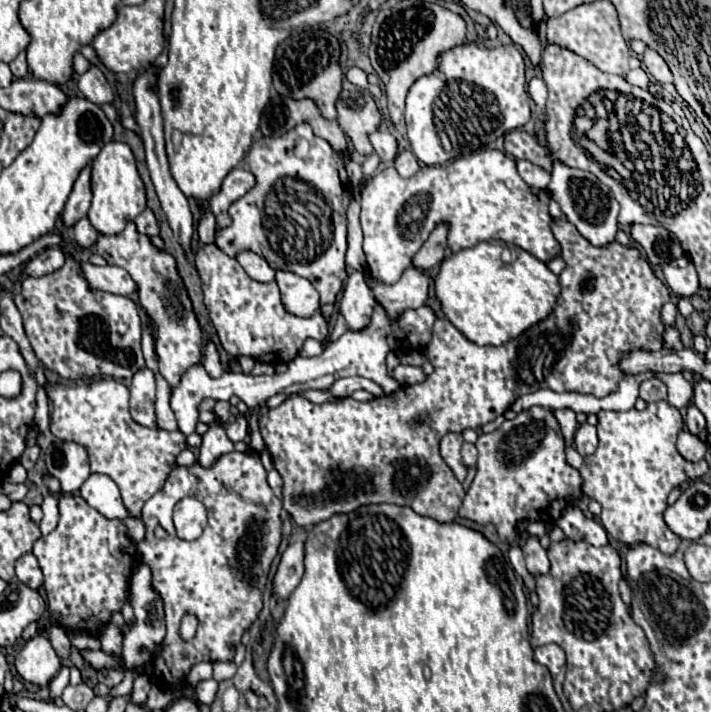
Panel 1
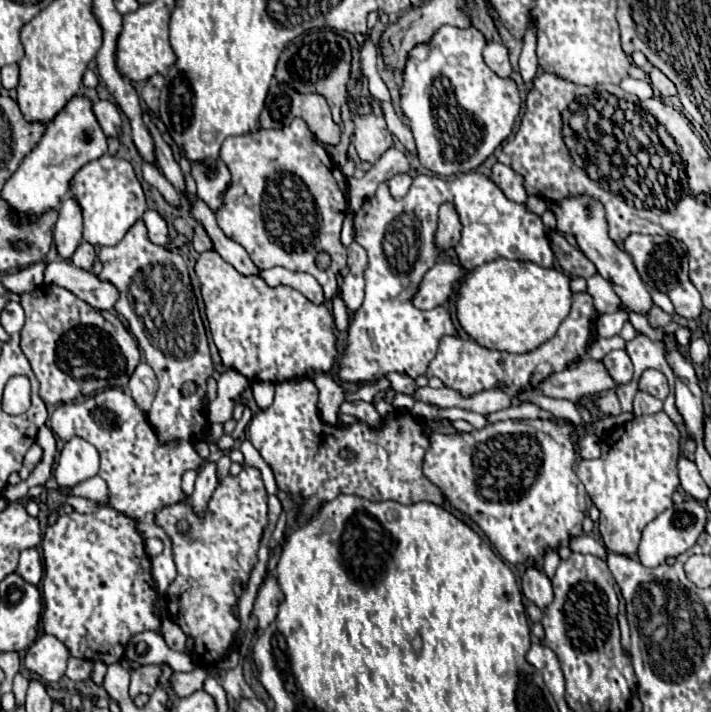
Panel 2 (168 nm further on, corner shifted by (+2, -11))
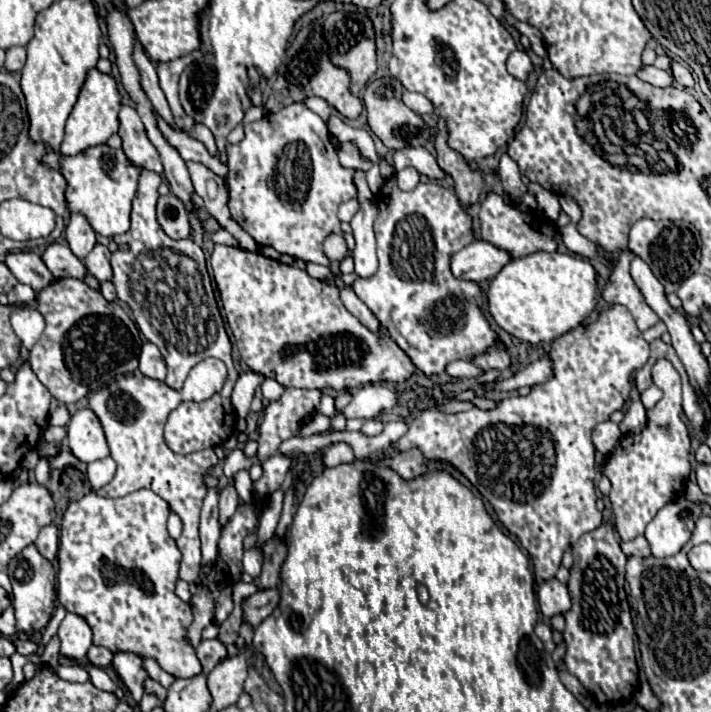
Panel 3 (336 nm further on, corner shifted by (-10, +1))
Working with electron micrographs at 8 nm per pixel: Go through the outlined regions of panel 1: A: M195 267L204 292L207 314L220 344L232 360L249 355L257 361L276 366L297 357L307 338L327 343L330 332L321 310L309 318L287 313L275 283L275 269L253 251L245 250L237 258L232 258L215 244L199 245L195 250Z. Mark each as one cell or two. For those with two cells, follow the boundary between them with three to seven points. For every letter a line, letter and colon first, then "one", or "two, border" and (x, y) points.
A: two, border (237, 258), (238, 263), (251, 278), (259, 282), (274, 282)

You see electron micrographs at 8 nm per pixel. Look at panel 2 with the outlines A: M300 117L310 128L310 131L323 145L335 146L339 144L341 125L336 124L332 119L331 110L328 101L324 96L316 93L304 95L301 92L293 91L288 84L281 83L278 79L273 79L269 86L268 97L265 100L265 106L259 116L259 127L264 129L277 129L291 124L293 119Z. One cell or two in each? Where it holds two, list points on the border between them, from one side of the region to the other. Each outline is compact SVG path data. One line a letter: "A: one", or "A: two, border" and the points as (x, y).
A: one

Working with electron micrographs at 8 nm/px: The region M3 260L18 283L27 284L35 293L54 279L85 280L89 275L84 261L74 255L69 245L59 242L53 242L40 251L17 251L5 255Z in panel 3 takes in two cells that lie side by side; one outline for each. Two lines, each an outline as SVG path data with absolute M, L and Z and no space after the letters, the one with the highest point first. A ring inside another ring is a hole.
M53 242L53 244L42 248L40 253L44 259L44 264L55 279L67 277L77 280L87 279L89 273L84 261L74 255L69 245Z
M17 251L5 255L3 260L18 283L27 284L35 290L35 293L55 279L44 264L40 251Z

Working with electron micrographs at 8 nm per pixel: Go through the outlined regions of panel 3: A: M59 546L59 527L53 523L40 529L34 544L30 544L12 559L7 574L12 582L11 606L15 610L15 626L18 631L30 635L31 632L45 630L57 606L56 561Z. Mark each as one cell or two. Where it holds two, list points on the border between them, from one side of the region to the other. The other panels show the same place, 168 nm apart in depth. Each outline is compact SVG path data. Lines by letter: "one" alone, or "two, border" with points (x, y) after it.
A: two, border (35, 544), (35, 548), (39, 553), (54, 564)

